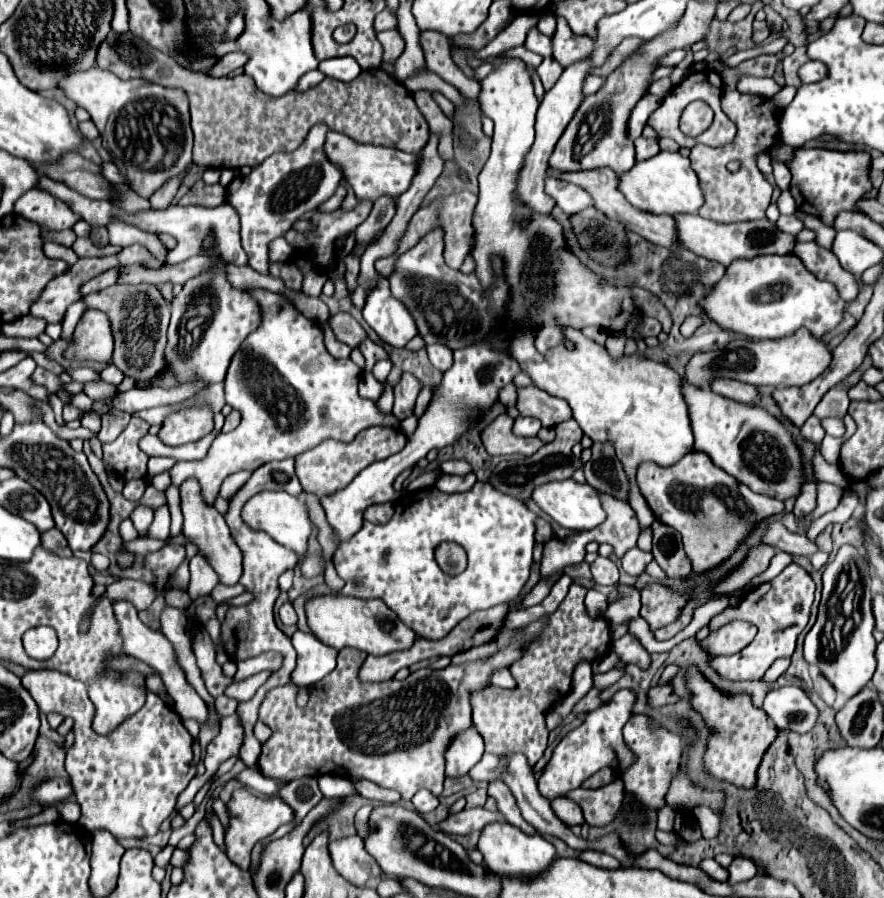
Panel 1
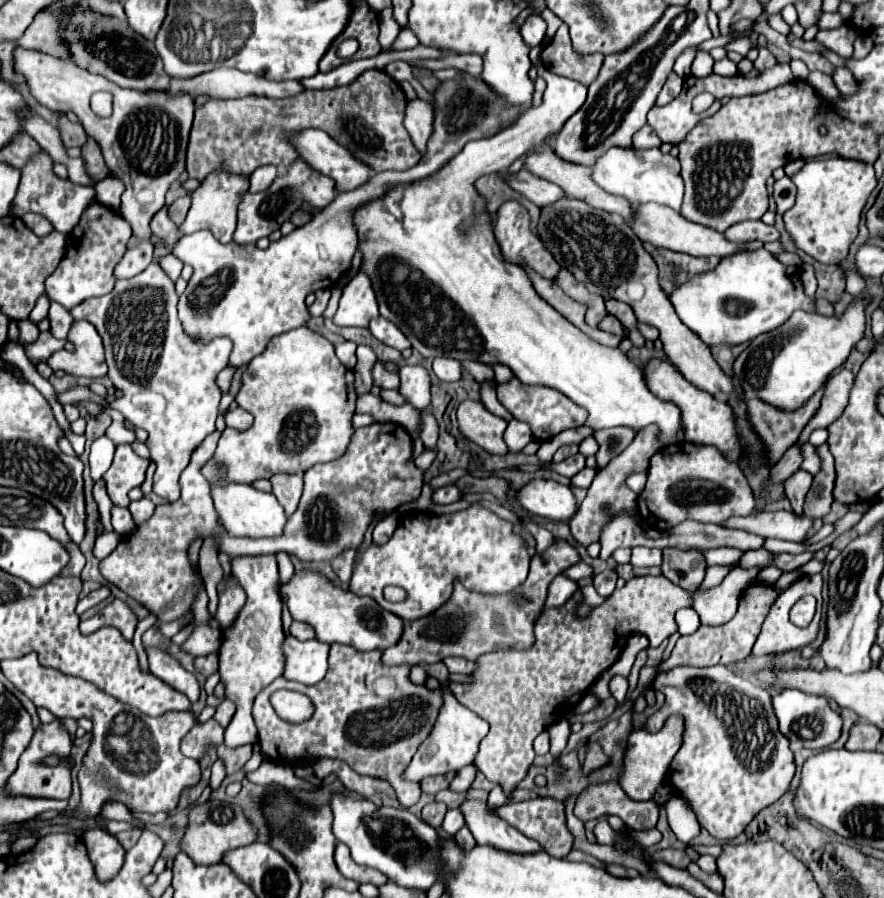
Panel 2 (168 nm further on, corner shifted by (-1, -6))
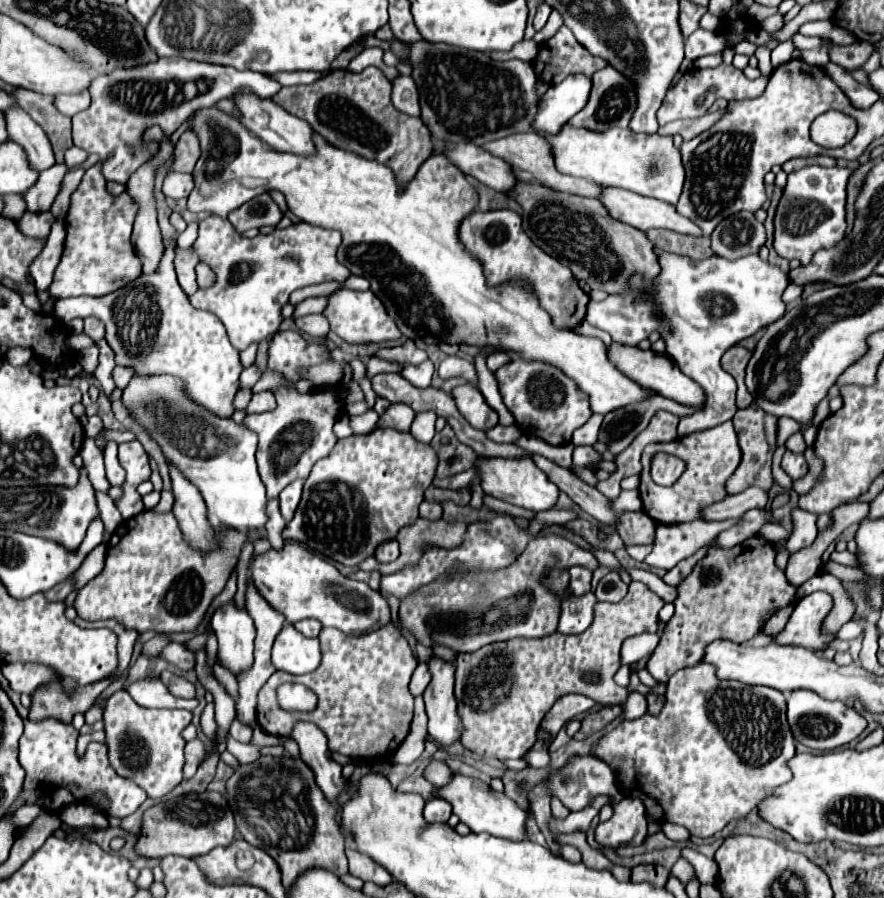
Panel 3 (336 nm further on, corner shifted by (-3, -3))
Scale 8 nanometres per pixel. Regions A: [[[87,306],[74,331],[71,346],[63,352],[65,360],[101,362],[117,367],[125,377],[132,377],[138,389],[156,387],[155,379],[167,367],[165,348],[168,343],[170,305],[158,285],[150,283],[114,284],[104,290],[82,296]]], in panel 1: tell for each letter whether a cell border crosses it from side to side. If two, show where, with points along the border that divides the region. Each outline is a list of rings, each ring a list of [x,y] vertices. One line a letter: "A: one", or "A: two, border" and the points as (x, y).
A: two, border (88, 309), (99, 309), (107, 318), (113, 341), (111, 359)

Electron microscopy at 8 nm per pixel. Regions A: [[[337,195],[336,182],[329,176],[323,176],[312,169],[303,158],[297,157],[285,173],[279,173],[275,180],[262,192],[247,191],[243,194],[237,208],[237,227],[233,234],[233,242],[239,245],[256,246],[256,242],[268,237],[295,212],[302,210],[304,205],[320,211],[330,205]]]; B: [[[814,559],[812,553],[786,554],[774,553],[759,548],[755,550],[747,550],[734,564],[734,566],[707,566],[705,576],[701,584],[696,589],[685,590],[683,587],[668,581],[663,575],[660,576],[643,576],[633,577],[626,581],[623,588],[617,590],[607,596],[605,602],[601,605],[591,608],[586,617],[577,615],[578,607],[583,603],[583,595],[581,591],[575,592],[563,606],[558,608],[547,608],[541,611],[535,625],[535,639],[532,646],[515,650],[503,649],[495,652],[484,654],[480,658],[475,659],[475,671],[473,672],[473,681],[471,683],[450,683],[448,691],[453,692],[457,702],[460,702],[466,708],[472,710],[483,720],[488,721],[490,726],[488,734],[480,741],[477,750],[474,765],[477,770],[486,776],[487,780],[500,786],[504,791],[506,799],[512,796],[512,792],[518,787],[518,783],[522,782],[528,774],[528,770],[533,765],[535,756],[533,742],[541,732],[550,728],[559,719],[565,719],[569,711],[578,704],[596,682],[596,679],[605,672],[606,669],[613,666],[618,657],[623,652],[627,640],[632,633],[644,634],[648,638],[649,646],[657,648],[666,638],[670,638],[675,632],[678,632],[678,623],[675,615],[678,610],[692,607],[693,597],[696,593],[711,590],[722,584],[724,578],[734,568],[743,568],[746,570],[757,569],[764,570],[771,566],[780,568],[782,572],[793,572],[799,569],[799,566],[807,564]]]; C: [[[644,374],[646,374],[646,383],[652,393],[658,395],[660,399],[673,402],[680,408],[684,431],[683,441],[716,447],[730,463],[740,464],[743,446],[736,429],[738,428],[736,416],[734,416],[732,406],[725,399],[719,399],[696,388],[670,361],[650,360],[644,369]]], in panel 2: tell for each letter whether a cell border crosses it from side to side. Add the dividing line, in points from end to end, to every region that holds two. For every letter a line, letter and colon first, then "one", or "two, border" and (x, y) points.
A: one
B: one
C: one

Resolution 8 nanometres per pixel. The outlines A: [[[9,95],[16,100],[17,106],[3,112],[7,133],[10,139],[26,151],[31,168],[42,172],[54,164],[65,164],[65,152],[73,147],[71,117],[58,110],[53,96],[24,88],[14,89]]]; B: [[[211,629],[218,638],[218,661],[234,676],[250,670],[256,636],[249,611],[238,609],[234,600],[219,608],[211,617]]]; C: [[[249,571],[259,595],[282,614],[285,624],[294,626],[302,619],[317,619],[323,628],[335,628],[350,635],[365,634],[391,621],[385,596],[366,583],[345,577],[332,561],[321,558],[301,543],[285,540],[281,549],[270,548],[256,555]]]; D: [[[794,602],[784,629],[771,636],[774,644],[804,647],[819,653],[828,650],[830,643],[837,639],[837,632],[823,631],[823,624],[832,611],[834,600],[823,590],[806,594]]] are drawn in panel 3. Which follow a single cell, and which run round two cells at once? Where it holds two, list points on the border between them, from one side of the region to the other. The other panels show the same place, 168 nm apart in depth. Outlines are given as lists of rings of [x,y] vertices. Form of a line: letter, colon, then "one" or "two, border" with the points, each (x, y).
A: two, border (17, 106), (25, 110), (44, 131), (51, 144), (55, 163)
B: one
C: one
D: one

